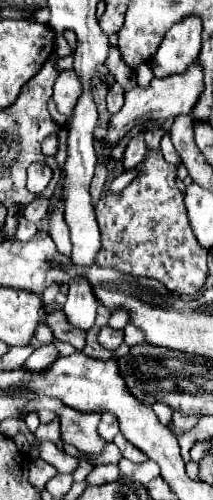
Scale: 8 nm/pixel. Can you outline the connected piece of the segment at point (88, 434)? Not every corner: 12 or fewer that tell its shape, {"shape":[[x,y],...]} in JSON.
{"shape":[[63,408],[61,440],[83,452],[101,452],[101,414]]}

